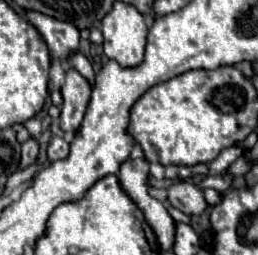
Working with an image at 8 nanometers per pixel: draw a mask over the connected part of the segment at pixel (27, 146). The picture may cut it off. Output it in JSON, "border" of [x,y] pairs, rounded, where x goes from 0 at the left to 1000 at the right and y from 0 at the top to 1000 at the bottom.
{"border":[[[120,537],[112,553],[97,553],[89,561],[89,584],[81,584],[81,639],[74,639],[74,663],[97,663],[97,655],[112,655],[112,647],[128,647],[136,639],[136,624],[143,624],[143,600],[151,600],[151,569],[143,569],[143,553]]]}

